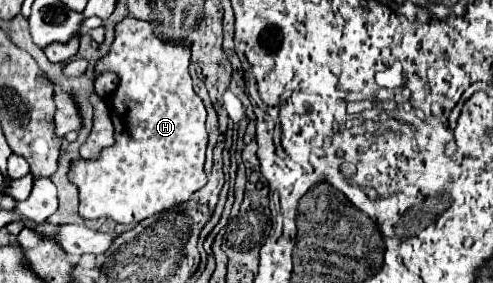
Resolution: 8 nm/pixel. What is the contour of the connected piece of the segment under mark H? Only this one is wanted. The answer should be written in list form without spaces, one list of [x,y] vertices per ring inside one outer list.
[[[126,16],[116,24],[110,52],[94,64],[94,78],[98,78],[102,72],[114,72],[118,76],[116,90],[112,90],[106,98],[108,110],[114,112],[112,118],[116,126],[116,142],[114,146],[104,148],[96,160],[72,160],[68,170],[68,180],[78,188],[78,212],[84,220],[112,218],[118,224],[136,224],[154,214],[178,208],[208,182],[208,176],[204,174],[208,144],[208,132],[204,128],[206,108],[192,88],[188,60],[190,50],[186,46],[160,40],[148,22]]]

